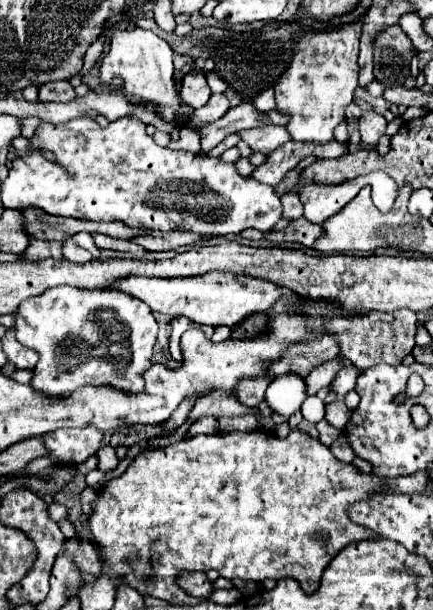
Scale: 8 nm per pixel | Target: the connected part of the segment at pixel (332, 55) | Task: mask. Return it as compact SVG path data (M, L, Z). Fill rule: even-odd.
M362 21L330 33L304 33L300 39L290 67L274 87L276 107L280 113L290 113L286 129L294 141L328 143L334 139L334 129L344 121L344 111L358 87L360 33Z

